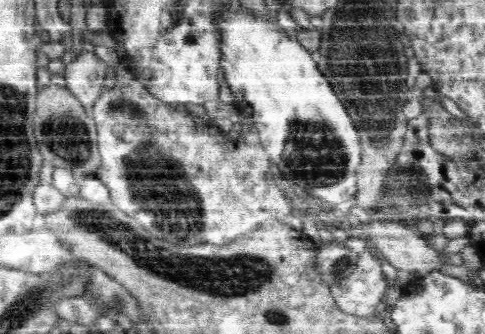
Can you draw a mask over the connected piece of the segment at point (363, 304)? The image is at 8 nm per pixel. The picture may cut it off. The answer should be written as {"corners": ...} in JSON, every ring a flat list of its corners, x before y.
{"corners":[[365,250,359,254,355,270,330,287,336,305,345,313,367,318,381,308,381,299,388,291,381,260]]}

